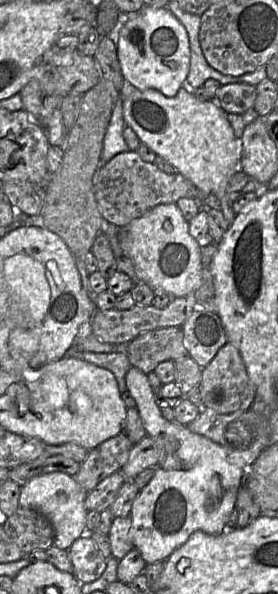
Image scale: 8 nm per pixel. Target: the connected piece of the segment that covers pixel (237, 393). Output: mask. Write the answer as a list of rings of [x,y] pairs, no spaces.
[[[226,342],[211,362],[202,368],[199,387],[201,407],[213,409],[220,414],[248,410],[255,399],[255,386],[247,374],[240,352],[229,342]]]

